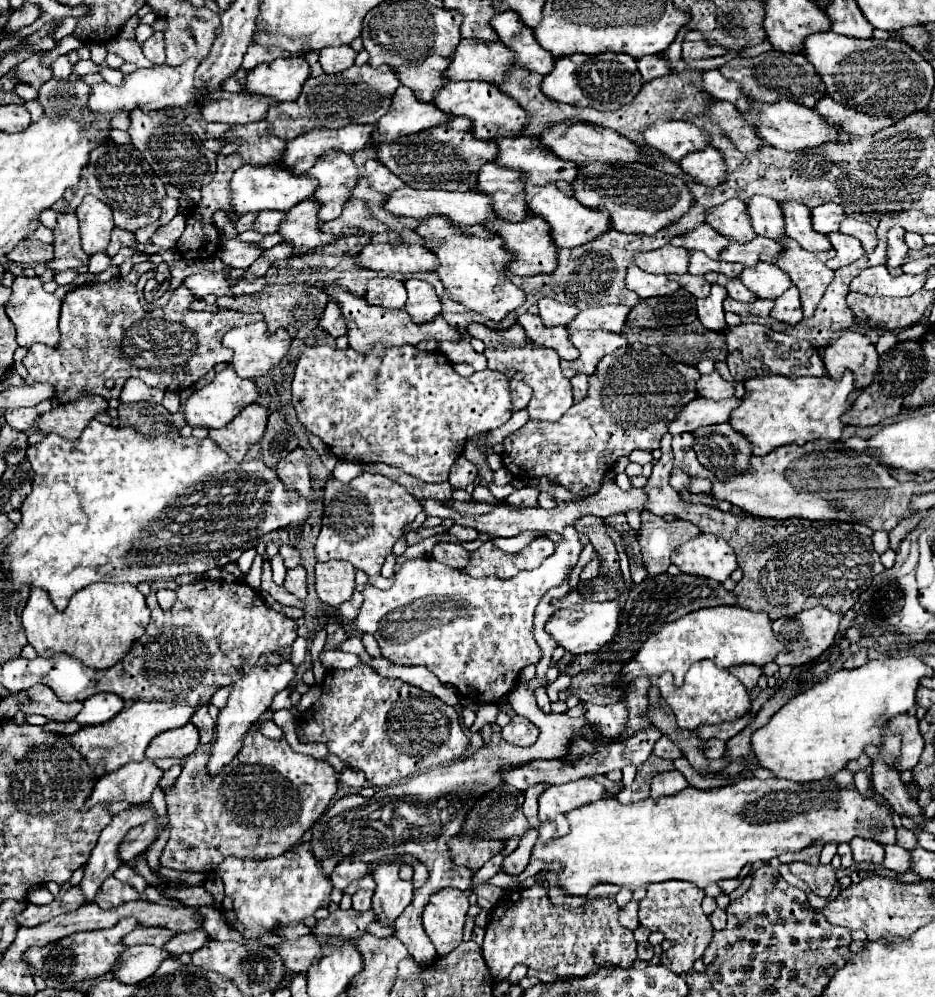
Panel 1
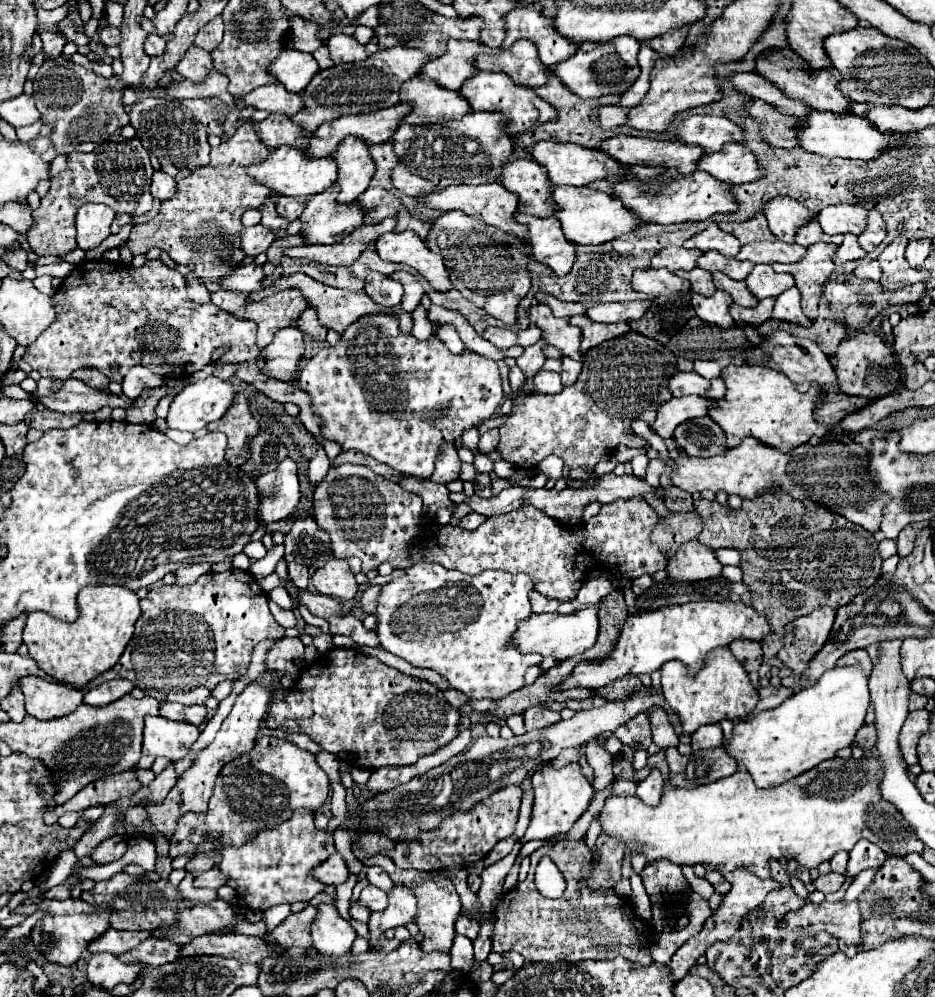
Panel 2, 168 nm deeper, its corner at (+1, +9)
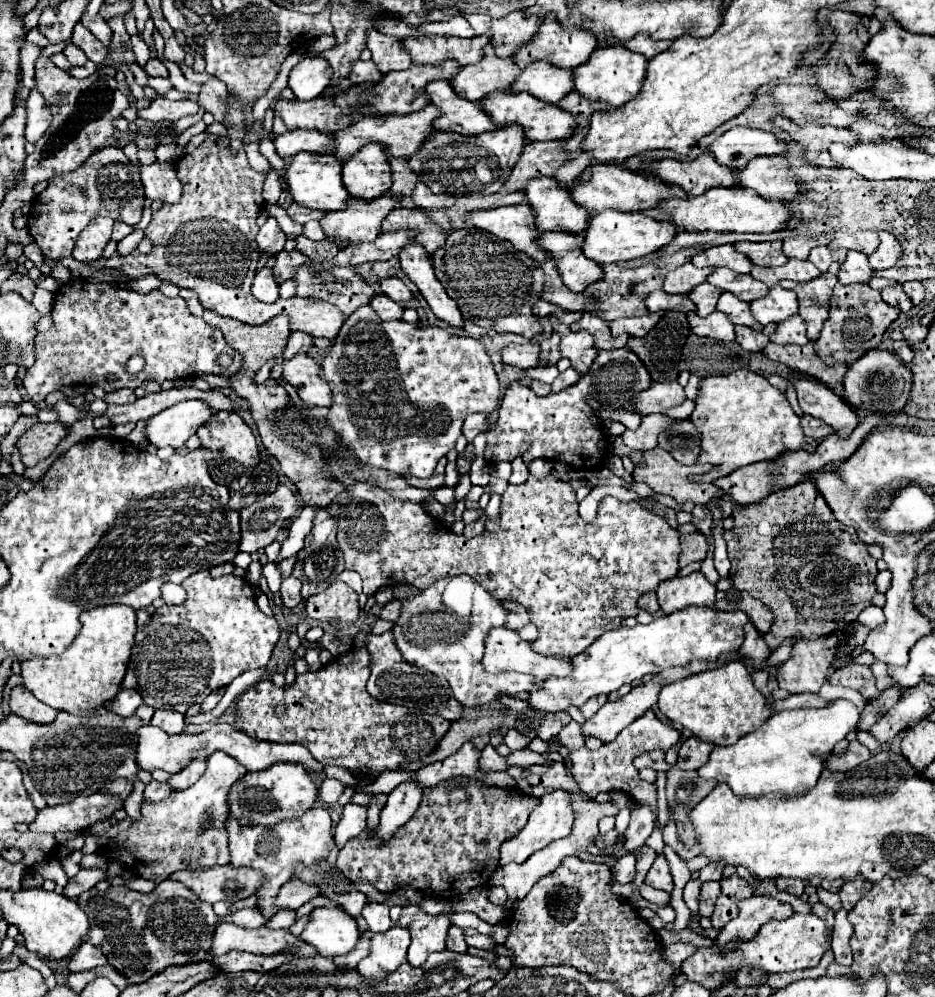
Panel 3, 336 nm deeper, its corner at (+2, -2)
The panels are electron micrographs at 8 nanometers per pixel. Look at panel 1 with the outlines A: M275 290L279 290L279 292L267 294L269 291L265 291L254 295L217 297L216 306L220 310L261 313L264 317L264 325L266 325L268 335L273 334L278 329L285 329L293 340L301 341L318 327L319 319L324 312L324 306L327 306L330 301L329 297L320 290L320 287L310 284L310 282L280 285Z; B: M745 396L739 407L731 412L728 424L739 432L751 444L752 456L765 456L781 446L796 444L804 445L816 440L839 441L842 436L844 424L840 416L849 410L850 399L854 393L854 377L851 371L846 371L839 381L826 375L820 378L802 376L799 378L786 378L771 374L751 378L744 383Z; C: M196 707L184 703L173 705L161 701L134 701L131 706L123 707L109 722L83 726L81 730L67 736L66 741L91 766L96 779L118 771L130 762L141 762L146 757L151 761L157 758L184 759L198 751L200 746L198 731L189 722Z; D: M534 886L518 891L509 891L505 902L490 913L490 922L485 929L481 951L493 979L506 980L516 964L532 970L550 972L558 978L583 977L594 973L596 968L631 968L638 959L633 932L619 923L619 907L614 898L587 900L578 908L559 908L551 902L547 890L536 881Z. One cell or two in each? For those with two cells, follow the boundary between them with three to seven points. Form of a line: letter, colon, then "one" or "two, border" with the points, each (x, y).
A: one
B: one
C: two, border (188, 722), (158, 733), (146, 746), (144, 752), (146, 756)
D: one

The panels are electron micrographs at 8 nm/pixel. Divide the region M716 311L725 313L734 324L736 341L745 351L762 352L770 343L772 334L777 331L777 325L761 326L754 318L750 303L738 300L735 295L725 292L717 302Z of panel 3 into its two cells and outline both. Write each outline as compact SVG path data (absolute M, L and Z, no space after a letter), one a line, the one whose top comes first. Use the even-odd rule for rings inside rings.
M727 291L721 294L717 302L716 311L725 313L725 316L729 317L729 321L734 324L734 327L748 326L748 328L753 328L753 330L764 328L754 318L750 303L738 300L735 295Z
M771 323L758 330L748 326L737 326L734 329L739 346L745 351L757 353L762 352L770 343L772 334L777 331L777 325Z

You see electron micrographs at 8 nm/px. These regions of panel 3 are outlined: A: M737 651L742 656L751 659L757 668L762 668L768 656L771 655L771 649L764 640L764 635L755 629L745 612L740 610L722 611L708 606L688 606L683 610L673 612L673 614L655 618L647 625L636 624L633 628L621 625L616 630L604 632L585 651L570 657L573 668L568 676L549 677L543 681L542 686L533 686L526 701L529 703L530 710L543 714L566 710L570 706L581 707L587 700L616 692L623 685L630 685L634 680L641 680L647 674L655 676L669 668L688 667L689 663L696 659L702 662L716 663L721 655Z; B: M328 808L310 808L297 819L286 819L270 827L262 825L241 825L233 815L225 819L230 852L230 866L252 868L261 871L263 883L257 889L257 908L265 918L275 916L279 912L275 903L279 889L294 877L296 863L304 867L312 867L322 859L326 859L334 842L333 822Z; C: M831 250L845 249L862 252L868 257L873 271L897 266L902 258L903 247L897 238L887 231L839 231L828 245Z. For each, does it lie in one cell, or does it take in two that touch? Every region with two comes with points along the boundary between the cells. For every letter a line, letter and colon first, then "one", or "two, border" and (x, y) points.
A: two, border (749, 621), (743, 626), (743, 640), (738, 651)
B: one
C: two, border (878, 231), (879, 242), (868, 257)

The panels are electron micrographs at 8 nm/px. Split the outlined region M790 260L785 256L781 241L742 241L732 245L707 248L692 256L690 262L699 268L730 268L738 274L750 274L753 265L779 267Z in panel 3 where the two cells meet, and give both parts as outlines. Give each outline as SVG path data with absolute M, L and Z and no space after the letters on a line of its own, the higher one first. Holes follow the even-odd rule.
M742 241L732 243L733 247L741 255L749 258L754 265L761 267L779 267L787 263L789 258L785 256L781 241L752 242Z
M727 244L710 247L703 250L703 252L698 252L695 256L692 256L690 262L699 268L730 268L738 274L750 274L754 265L749 258L737 252L733 245Z

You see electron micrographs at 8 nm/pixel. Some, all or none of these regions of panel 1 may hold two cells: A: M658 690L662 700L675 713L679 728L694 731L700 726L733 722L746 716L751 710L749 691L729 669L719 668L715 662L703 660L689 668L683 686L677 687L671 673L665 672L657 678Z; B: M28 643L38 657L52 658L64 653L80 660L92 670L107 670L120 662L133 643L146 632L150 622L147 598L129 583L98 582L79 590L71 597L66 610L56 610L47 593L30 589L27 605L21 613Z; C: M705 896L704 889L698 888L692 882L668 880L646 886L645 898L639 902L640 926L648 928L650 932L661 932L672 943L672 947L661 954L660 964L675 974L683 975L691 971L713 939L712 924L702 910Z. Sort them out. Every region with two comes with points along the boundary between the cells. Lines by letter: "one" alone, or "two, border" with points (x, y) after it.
A: one
B: one
C: one

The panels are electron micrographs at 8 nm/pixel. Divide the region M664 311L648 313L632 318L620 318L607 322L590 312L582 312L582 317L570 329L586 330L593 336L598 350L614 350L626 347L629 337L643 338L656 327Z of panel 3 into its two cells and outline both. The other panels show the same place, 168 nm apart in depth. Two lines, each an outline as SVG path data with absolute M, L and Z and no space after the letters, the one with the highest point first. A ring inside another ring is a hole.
M659 311L608 322L611 335L618 337L625 334L629 337L643 338L649 334L652 328L656 327L658 320L664 316L664 313L664 311Z
M582 312L582 317L570 329L586 330L593 336L595 347L598 350L614 350L626 347L629 335L622 334L614 337L611 335L608 322L590 312Z

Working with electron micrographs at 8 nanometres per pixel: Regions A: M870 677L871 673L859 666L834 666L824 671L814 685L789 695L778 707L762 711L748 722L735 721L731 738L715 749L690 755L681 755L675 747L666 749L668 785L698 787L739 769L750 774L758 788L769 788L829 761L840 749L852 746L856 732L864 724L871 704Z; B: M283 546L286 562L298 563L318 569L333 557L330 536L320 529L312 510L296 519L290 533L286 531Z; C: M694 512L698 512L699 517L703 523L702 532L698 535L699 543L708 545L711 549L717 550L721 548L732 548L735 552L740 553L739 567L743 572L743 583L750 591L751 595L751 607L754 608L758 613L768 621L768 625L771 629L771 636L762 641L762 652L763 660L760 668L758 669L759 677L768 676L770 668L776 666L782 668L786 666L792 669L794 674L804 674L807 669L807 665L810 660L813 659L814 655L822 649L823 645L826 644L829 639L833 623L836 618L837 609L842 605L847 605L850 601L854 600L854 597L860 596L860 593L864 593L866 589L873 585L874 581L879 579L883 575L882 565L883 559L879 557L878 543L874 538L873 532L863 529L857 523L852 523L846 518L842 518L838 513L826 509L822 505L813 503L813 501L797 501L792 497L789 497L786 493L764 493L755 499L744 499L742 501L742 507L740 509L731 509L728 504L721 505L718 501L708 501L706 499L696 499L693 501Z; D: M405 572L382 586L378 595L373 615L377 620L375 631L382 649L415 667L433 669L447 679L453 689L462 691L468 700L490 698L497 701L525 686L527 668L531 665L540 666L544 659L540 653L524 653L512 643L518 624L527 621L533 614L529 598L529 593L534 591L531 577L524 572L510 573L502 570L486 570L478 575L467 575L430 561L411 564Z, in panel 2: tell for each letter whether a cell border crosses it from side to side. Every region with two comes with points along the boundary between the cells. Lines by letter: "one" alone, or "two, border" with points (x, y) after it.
A: two, border (723, 745), (736, 761), (738, 768)
B: one
C: two, border (836, 610), (824, 605), (798, 616), (784, 627), (781, 647), (776, 654), (783, 665)
D: one

